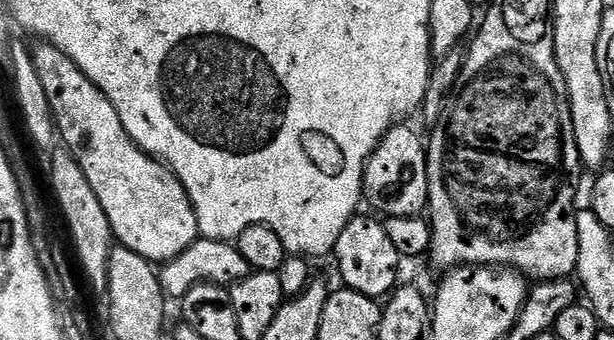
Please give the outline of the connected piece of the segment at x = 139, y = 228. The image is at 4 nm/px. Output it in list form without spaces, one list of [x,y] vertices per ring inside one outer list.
[[[46,41],[36,43],[39,44],[30,48],[33,69],[37,69],[45,97],[49,97],[58,138],[83,166],[93,193],[97,193],[97,201],[101,201],[101,209],[105,209],[105,217],[109,217],[112,236],[151,264],[170,263],[200,238],[195,210],[181,181],[170,167],[131,140],[105,93],[61,49]]]

